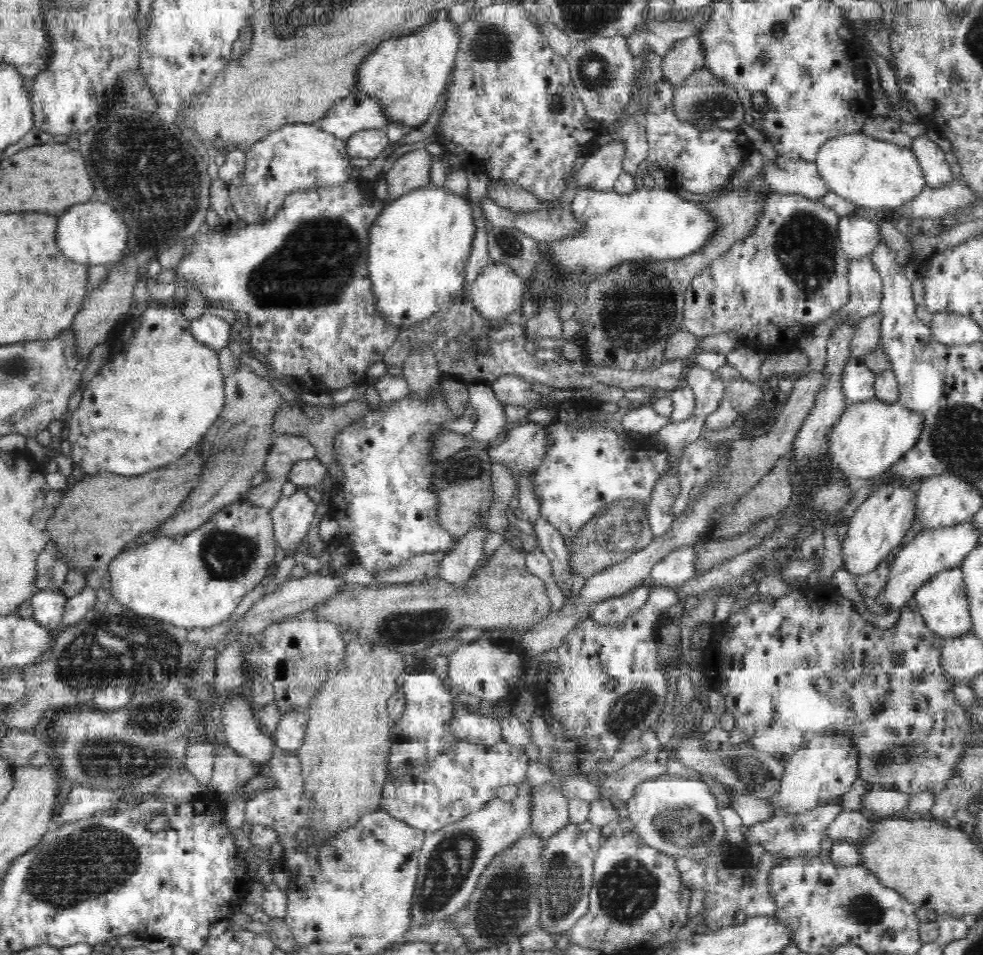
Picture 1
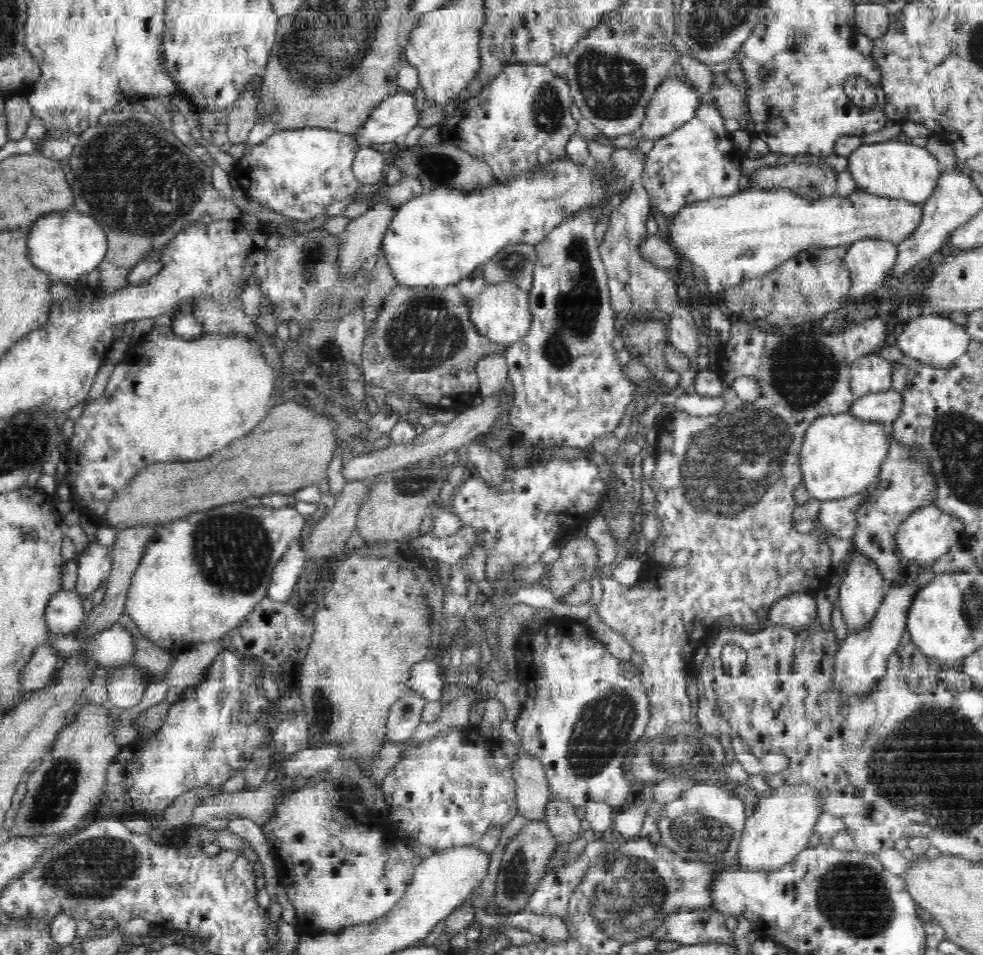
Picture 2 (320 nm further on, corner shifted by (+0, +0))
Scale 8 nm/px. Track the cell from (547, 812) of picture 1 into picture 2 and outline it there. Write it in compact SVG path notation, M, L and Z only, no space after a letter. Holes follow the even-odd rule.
M523 748L522 750L517 749L517 755L517 759L512 762L512 773L516 776L517 781L515 790L516 814L524 816L529 821L544 820L546 807L553 800L544 767L542 767L538 760L530 757L530 754Z

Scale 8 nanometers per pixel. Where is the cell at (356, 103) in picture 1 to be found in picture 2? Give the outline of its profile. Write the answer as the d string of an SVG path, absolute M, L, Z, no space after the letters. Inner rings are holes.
M397 91L380 100L373 108L370 108L370 112L363 118L362 124L358 124L358 128L351 133L351 138L354 138L354 142L358 143L358 146L378 147L385 142L397 142L417 126L418 119L412 94Z

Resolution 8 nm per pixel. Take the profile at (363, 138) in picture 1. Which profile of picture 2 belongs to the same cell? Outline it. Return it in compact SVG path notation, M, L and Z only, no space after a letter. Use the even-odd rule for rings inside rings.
M360 146L354 154L351 167L362 185L376 184L386 171L384 156L377 146Z

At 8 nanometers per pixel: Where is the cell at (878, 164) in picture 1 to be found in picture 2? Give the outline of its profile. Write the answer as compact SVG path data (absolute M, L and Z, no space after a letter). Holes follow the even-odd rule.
M900 139L873 144L855 145L846 156L846 170L857 190L886 197L888 199L904 199L910 202L923 203L930 198L940 172L938 161L928 152Z

